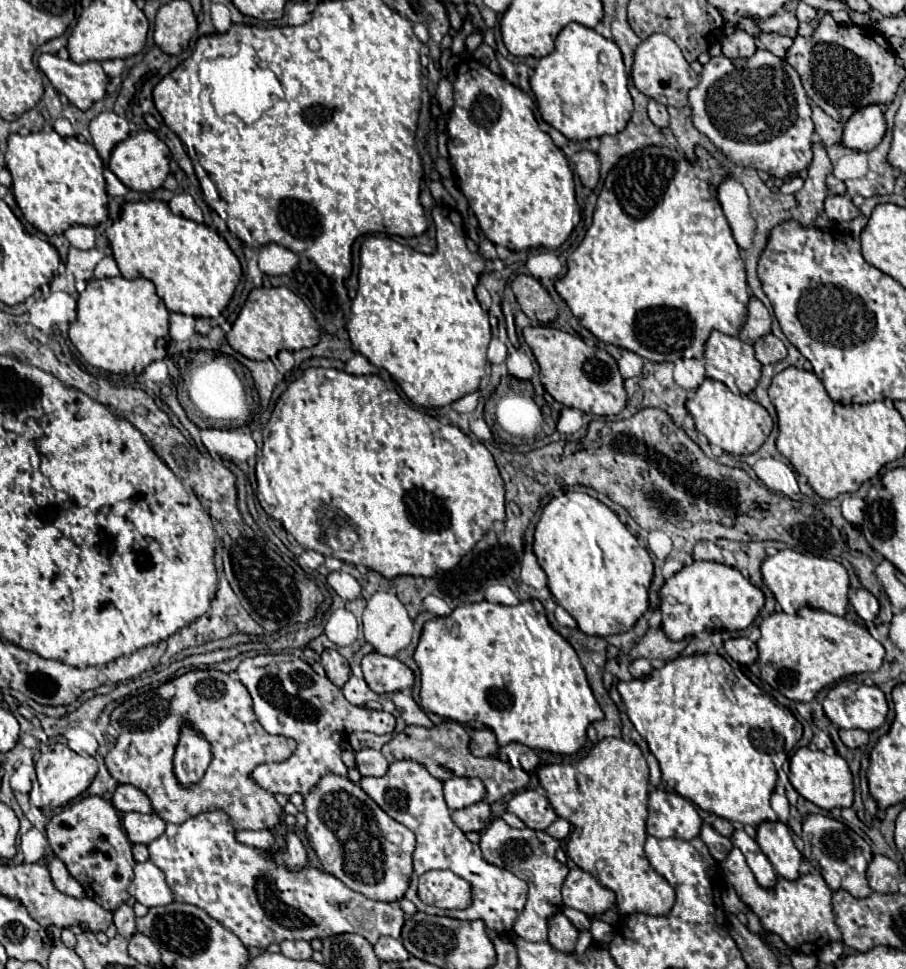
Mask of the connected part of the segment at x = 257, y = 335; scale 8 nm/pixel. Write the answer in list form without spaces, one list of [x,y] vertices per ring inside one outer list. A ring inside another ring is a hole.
[[[258,287],[252,289],[244,309],[234,321],[230,333],[226,335],[230,347],[254,361],[274,359],[278,351],[300,351],[304,347],[314,347],[320,339],[320,327],[314,315],[308,311],[306,303],[286,287]]]

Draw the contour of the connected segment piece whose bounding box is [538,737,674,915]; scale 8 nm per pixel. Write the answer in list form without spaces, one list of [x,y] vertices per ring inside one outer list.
[[[606,737],[598,741],[582,761],[540,767],[538,781],[556,814],[572,825],[566,853],[578,867],[594,871],[600,883],[616,893],[618,911],[622,915],[666,915],[674,905],[674,889],[650,867],[644,853],[646,797],[650,787],[648,763],[640,747],[626,739]]]

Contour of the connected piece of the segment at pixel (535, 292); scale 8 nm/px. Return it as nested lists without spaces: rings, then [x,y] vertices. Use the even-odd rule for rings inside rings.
[[[518,275],[512,281],[512,291],[516,295],[516,301],[518,301],[520,309],[530,319],[534,319],[534,321],[538,321],[542,325],[546,325],[546,323],[556,319],[558,309],[556,309],[552,297],[540,285],[540,281],[534,279],[532,275]]]

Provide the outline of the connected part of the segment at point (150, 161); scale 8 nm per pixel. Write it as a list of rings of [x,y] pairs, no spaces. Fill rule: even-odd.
[[[138,131],[130,135],[124,143],[118,143],[108,161],[110,171],[134,191],[156,191],[162,187],[164,179],[170,175],[170,149],[150,131]]]

